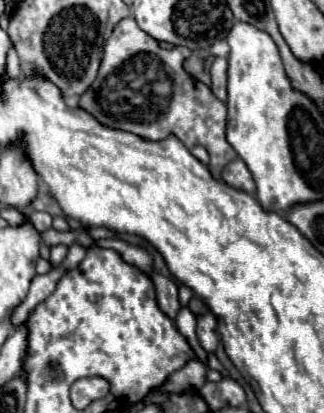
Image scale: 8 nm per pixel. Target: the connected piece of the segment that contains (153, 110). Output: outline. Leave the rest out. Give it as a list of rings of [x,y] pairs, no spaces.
[[[126,17],[114,27],[110,39],[106,41],[98,77],[92,83],[92,87],[80,97],[78,107],[88,111],[92,117],[96,117],[106,127],[120,129],[120,131],[132,131],[134,135],[140,135],[142,139],[148,139],[148,141],[160,141],[160,139],[166,139],[168,135],[176,135],[188,149],[194,145],[206,147],[206,151],[210,153],[208,169],[214,179],[220,179],[220,173],[228,165],[228,161],[238,157],[236,151],[228,145],[226,135],[224,135],[224,131],[226,131],[226,103],[218,101],[212,95],[210,87],[196,81],[184,69],[184,61],[188,57],[190,57],[188,47],[164,49],[164,47],[160,47],[160,43],[156,39],[152,39],[148,33],[140,31],[138,23],[132,17]]]

